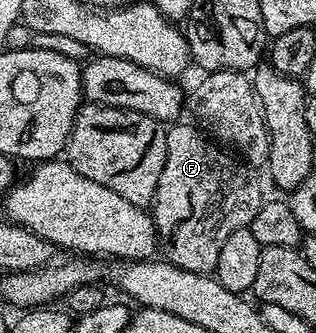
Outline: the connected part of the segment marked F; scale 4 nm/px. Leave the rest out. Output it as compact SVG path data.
M174 124L166 132L166 159L164 172L160 172L160 184L154 193L152 217L158 229L158 241L165 261L188 272L210 274L220 260L220 248L232 232L245 230L264 203L262 186L253 169L229 149L211 140L197 125Z

